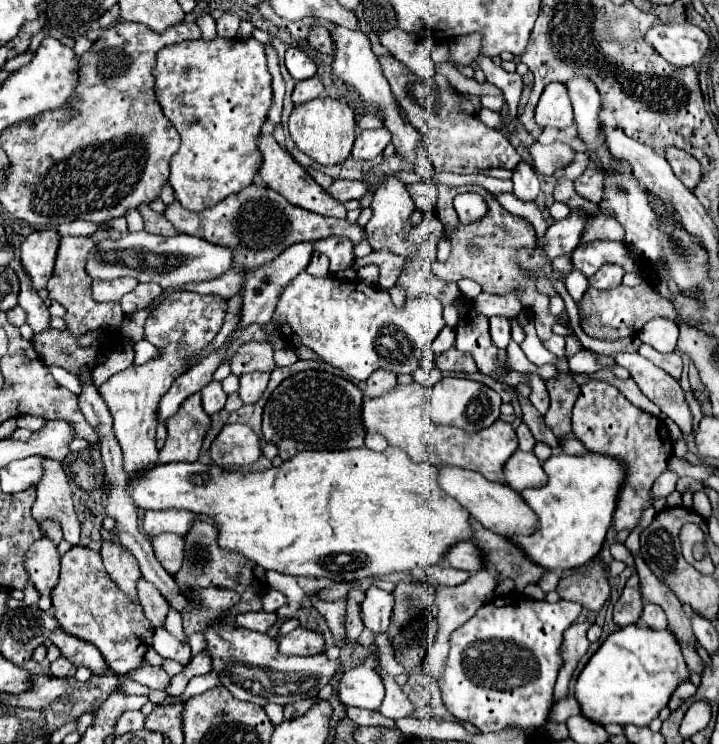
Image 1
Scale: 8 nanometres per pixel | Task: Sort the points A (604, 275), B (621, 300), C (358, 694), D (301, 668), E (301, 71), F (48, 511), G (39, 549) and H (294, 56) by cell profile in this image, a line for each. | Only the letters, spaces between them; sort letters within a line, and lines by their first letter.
A
B
C
D
E H
F
G

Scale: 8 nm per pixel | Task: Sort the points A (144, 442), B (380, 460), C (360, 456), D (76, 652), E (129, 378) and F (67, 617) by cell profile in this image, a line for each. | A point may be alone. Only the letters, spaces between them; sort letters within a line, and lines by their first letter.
A E
B C
D
F

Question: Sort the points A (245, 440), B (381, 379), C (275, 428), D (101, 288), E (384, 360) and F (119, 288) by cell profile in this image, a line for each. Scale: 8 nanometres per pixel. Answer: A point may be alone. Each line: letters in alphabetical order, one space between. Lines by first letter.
A
B
C
D F
E

